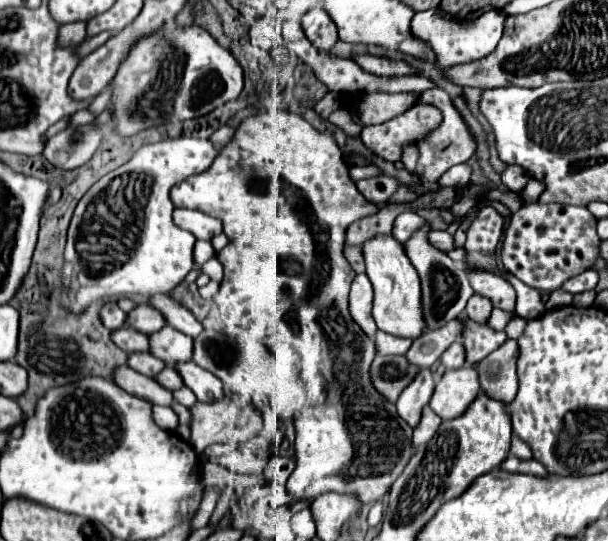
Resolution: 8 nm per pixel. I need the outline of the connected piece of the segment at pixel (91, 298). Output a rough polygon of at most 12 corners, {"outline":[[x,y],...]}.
{"outline":[[210,138],[146,144],[78,202],[62,294],[172,292],[196,238],[170,188],[220,154]]}

